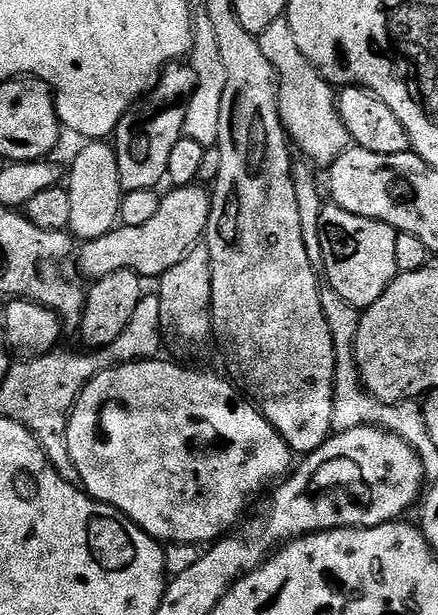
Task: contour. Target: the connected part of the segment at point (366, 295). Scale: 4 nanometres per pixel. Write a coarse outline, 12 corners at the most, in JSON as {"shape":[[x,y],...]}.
{"shape":[[326,205],[324,281],[347,304],[375,304],[399,273],[398,231]]}

